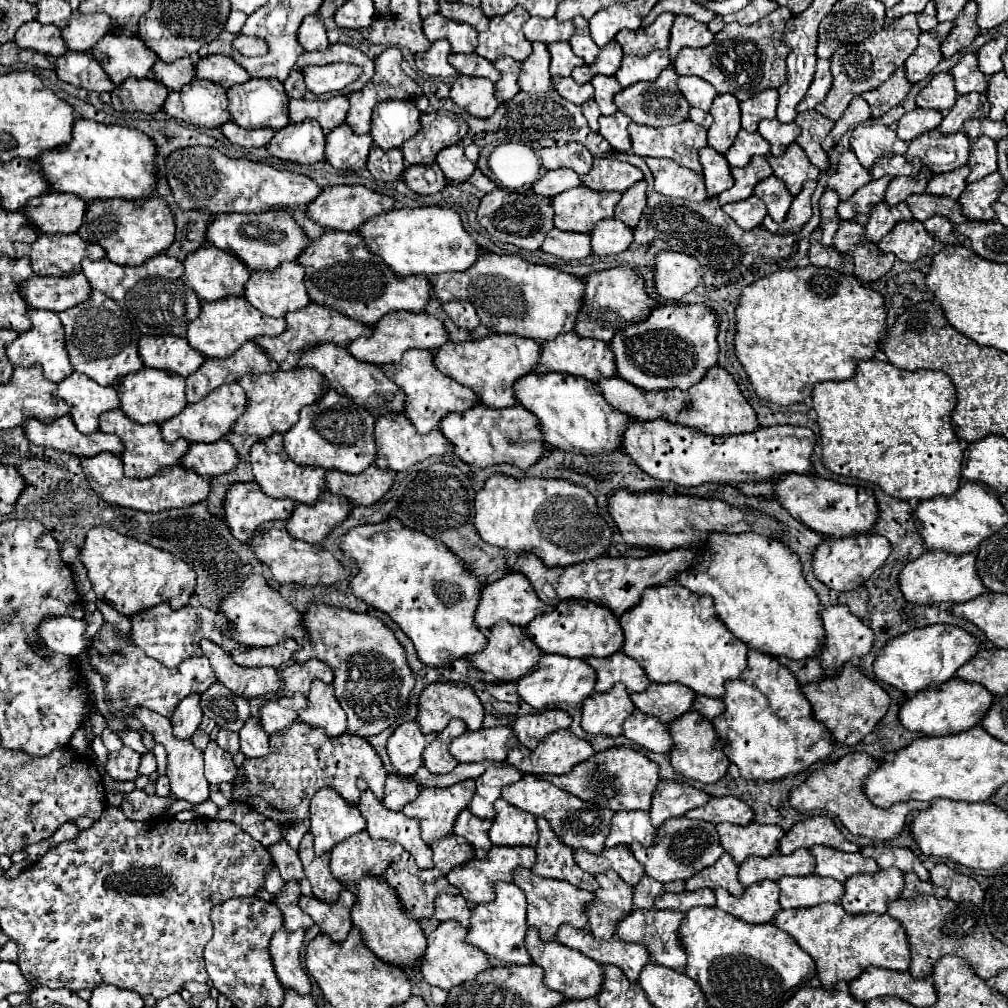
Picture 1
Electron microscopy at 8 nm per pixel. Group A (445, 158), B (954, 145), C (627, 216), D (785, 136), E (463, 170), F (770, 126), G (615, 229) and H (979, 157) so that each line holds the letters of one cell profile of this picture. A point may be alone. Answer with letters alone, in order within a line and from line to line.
A E
B
C
D F
G
H

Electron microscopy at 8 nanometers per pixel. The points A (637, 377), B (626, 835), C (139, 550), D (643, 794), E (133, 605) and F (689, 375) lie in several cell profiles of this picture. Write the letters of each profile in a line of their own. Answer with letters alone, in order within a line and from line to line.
A F
B
C E
D

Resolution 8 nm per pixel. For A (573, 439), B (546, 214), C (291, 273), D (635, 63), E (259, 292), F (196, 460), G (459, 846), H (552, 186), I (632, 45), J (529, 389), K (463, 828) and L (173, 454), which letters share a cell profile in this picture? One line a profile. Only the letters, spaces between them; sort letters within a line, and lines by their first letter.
A J
B
C E
D
F
G
H
I
K
L

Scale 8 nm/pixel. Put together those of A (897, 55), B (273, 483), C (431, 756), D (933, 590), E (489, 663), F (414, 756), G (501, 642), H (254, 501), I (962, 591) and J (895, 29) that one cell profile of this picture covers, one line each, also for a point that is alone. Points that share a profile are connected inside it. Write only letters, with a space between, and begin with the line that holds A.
A J
B
C
D I
E G
F
H

